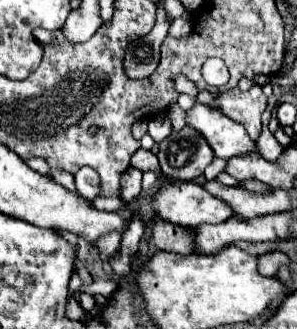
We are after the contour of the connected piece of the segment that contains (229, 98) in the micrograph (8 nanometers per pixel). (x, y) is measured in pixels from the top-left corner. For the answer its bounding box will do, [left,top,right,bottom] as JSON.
[196,86,267,140]

